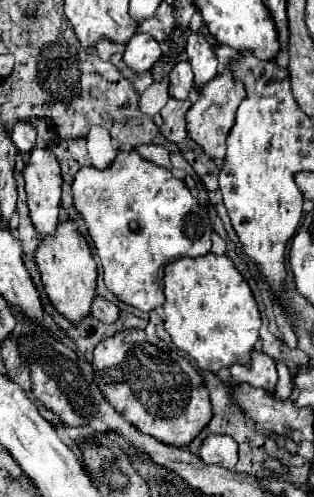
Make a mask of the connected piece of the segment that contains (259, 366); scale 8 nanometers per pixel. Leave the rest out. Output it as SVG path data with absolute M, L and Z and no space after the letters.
M253 350L253 352L251 352L251 362L249 362L249 366L233 364L229 370L231 370L233 384L247 382L249 386L255 386L255 388L275 390L275 384L277 384L275 360L273 360L271 356L267 356L265 352Z

